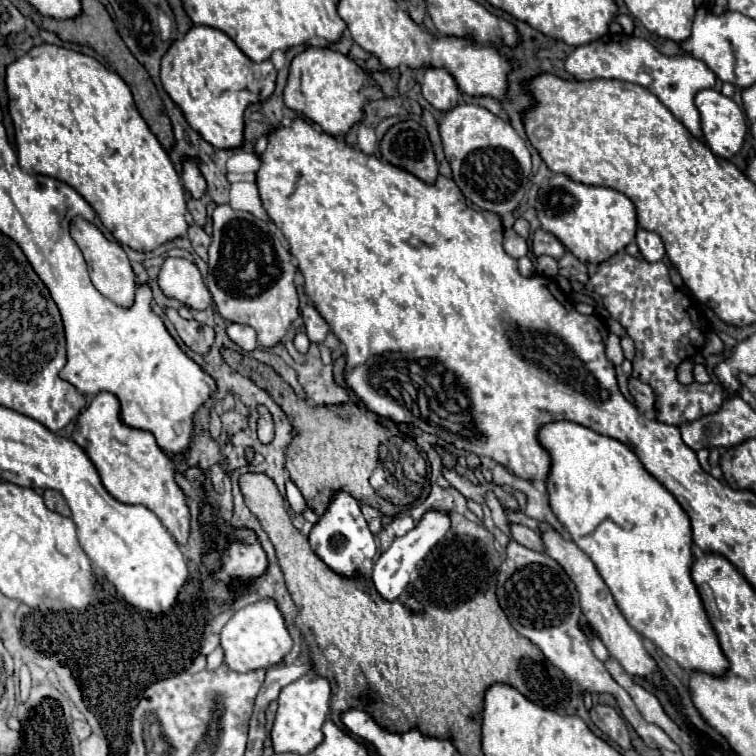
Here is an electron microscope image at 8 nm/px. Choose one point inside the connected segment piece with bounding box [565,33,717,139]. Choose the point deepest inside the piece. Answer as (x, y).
(675, 80)

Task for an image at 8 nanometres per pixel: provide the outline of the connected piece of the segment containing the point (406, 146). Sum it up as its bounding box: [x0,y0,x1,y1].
[381,121,437,183]

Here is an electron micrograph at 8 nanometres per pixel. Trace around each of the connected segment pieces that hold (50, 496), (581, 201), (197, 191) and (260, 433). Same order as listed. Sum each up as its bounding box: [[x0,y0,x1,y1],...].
[[43,489,71,517],[535,175,637,263],[181,161,205,199],[257,405,275,445]]

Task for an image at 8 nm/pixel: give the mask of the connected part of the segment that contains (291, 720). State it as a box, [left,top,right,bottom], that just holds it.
[271,671,331,755]

